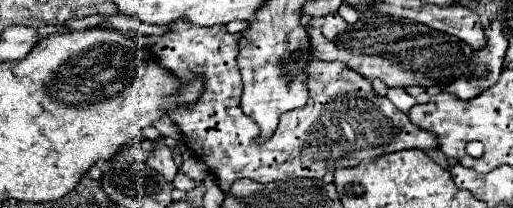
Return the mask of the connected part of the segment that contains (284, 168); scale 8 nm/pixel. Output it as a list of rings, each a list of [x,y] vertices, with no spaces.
[[[176,20],[168,24],[168,32],[164,36],[136,34],[134,40],[140,48],[148,48],[158,60],[158,64],[166,68],[170,74],[174,74],[180,82],[188,82],[194,76],[202,76],[204,92],[200,94],[198,102],[188,108],[170,110],[168,116],[178,124],[186,146],[208,166],[208,170],[216,176],[218,186],[224,192],[230,192],[230,186],[240,178],[250,178],[262,184],[288,180],[288,178],[322,178],[328,170],[356,166],[366,158],[378,158],[390,152],[408,150],[408,148],[430,150],[438,146],[438,140],[432,132],[426,132],[414,126],[410,118],[404,112],[400,112],[386,96],[378,96],[364,76],[358,76],[346,64],[320,62],[320,60],[308,62],[304,70],[308,74],[306,88],[310,92],[306,106],[282,114],[278,130],[266,140],[266,144],[260,144],[258,142],[260,126],[254,120],[250,120],[250,116],[246,116],[240,108],[242,80],[240,80],[240,70],[236,64],[240,34],[230,34],[224,24],[206,28],[206,26],[190,24],[188,20]]]

